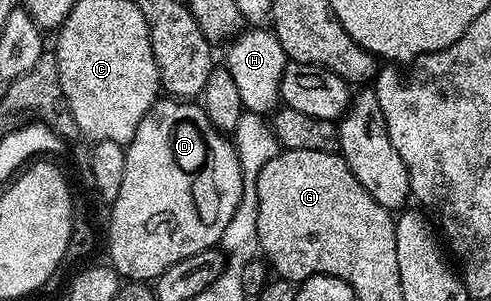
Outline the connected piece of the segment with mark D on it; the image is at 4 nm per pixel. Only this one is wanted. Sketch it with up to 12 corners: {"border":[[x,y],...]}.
{"border":[[159,97],[126,146],[109,265],[215,249],[241,195],[205,105]]}

